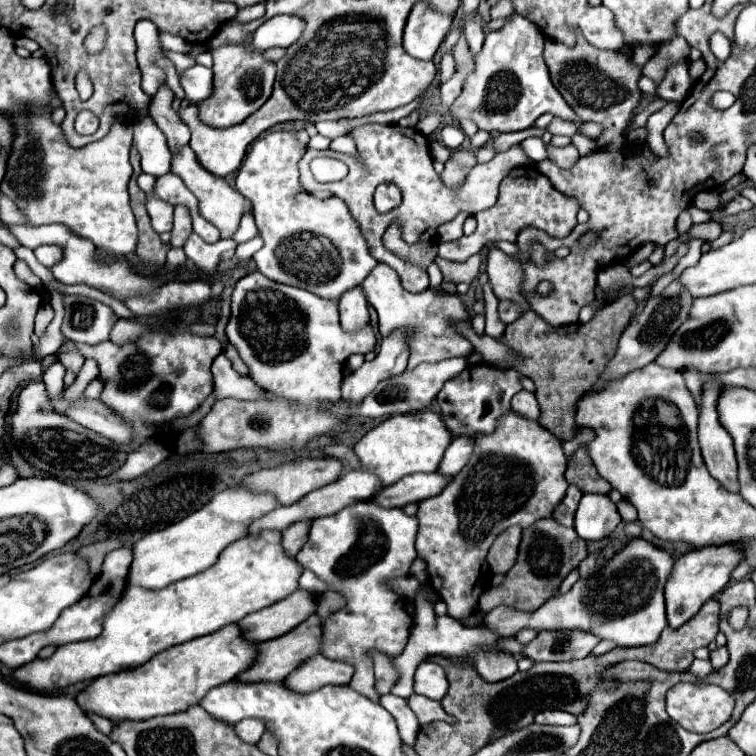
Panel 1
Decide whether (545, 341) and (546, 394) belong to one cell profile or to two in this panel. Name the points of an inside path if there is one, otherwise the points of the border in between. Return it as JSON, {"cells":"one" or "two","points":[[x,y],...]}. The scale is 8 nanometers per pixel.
{"cells":"one","points":[[546,367]]}

